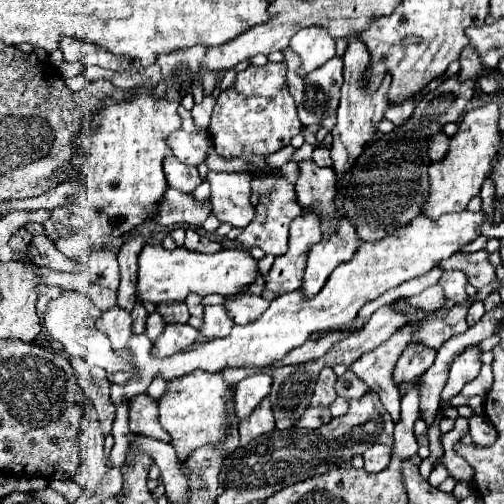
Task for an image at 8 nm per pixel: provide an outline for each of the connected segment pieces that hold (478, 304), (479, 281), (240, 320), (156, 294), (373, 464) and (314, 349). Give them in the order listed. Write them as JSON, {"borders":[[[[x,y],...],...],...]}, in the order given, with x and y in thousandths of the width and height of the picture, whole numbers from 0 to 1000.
{"borders":[[[[940,597],[937,605],[933,605],[933,613],[929,613],[929,625],[925,625],[925,633],[929,633],[929,645],[940,645],[940,641],[948,641],[952,633],[956,633],[956,625],[960,625],[960,601],[956,597]]],[[[940,498],[940,502],[909,502],[893,514],[869,522],[865,530],[877,534],[913,534],[933,546],[933,565],[956,573],[980,558],[980,526],[968,518],[968,498]]],[[[476,585],[464,597],[448,597],[448,613],[456,617],[456,629],[464,633],[464,641],[472,645],[492,645],[504,633],[512,633],[528,609],[536,609],[536,597],[524,593],[520,585]]],[[[290,486],[274,506],[274,558],[270,585],[278,597],[298,597],[306,605],[329,597],[365,597],[377,581],[417,585],[437,581],[444,589],[472,581],[484,565],[496,565],[512,546],[508,514],[472,494],[448,494],[425,506],[389,502],[369,490],[325,494],[317,486]]],[[[746,879],[734,891],[726,891],[726,899],[718,907],[722,907],[722,919],[726,919],[722,931],[730,938],[750,938],[750,935],[766,931],[766,923],[774,915],[774,887],[762,883],[762,879]]],[[[663,657],[663,661],[647,661],[627,677],[607,677],[603,685],[587,688],[583,696],[571,696],[571,704],[556,716],[556,724],[595,724],[619,712],[639,708],[663,681],[671,681],[675,673],[683,673],[687,665],[694,665],[694,657]]]]}

